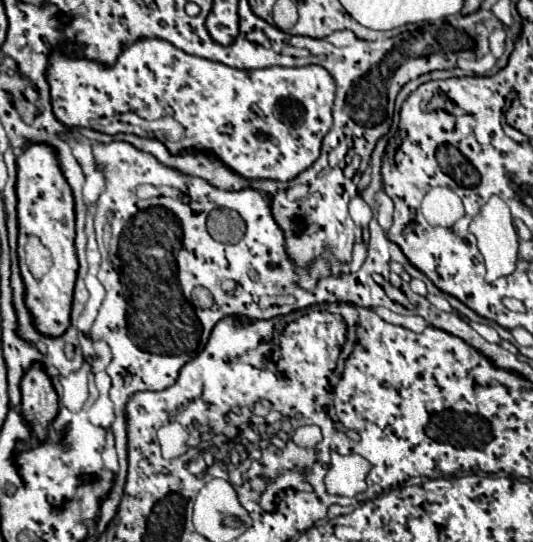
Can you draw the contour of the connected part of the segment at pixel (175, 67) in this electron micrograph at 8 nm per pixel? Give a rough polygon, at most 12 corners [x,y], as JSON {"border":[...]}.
{"border":[[160,38],[114,66],[64,42],[46,68],[64,126],[152,136],[248,180],[320,156],[336,86],[190,56]]}

